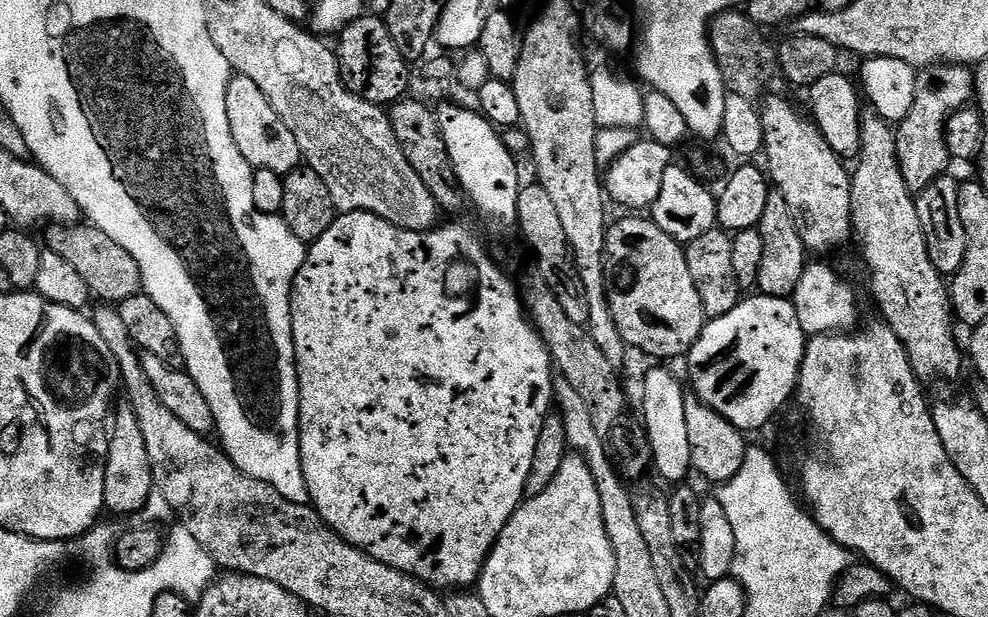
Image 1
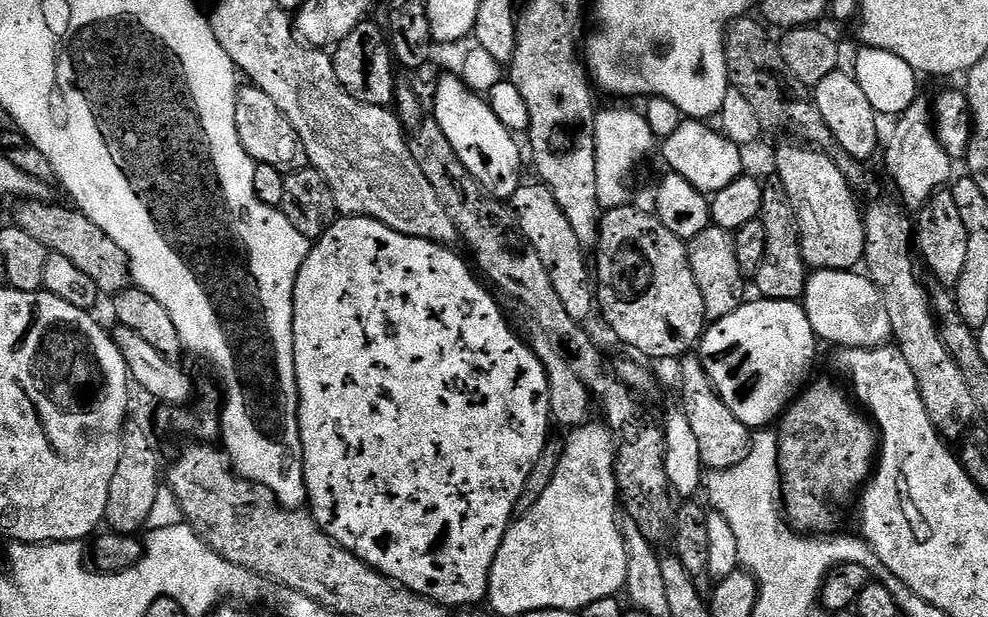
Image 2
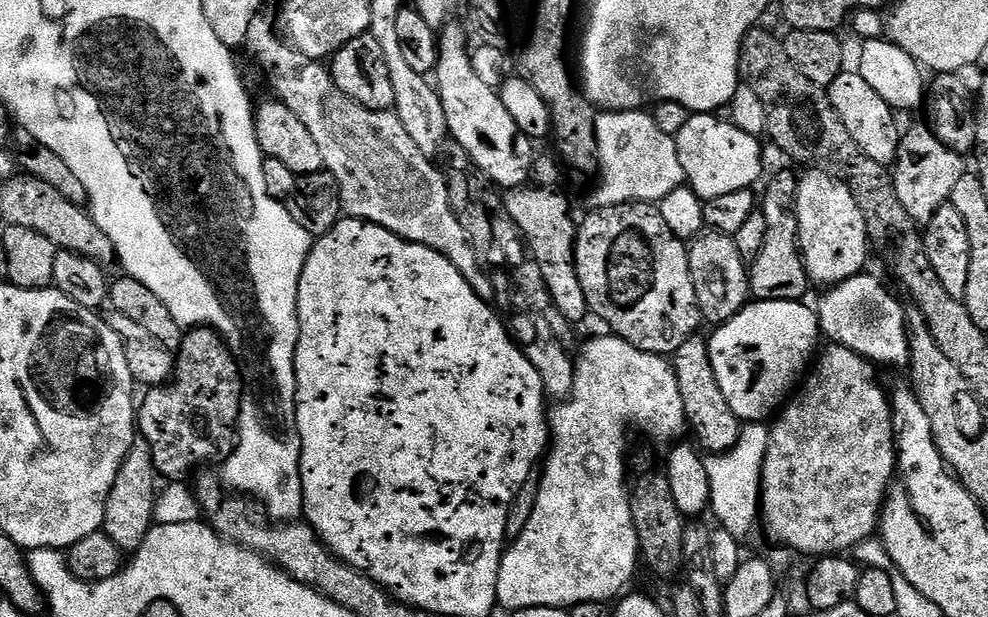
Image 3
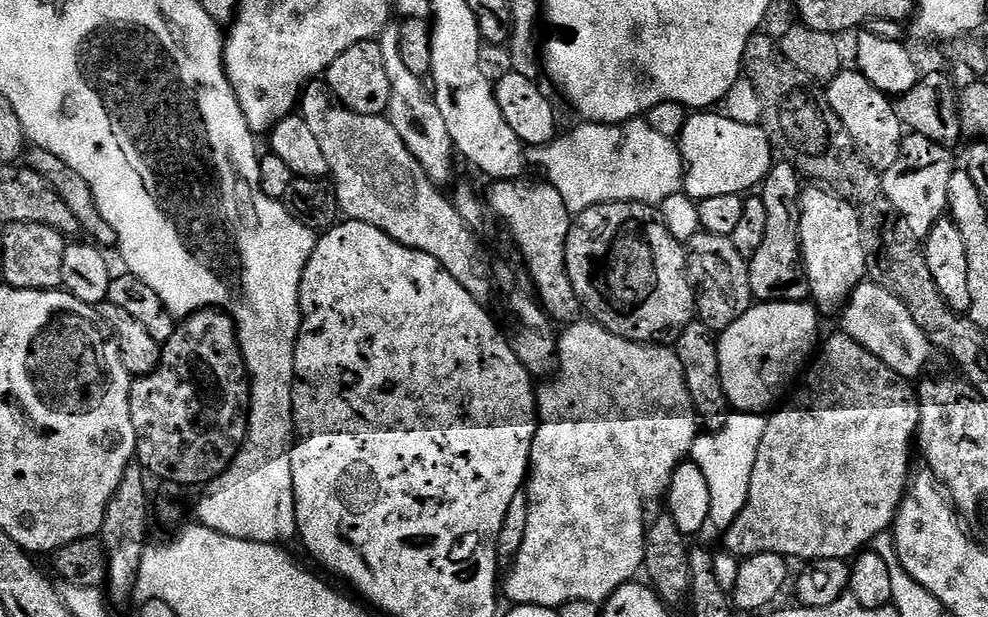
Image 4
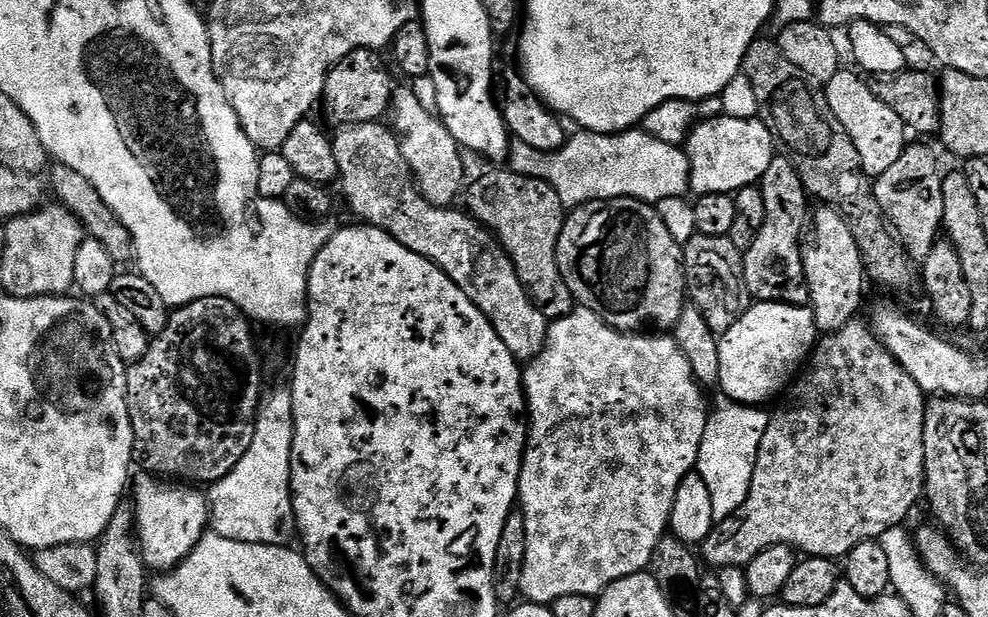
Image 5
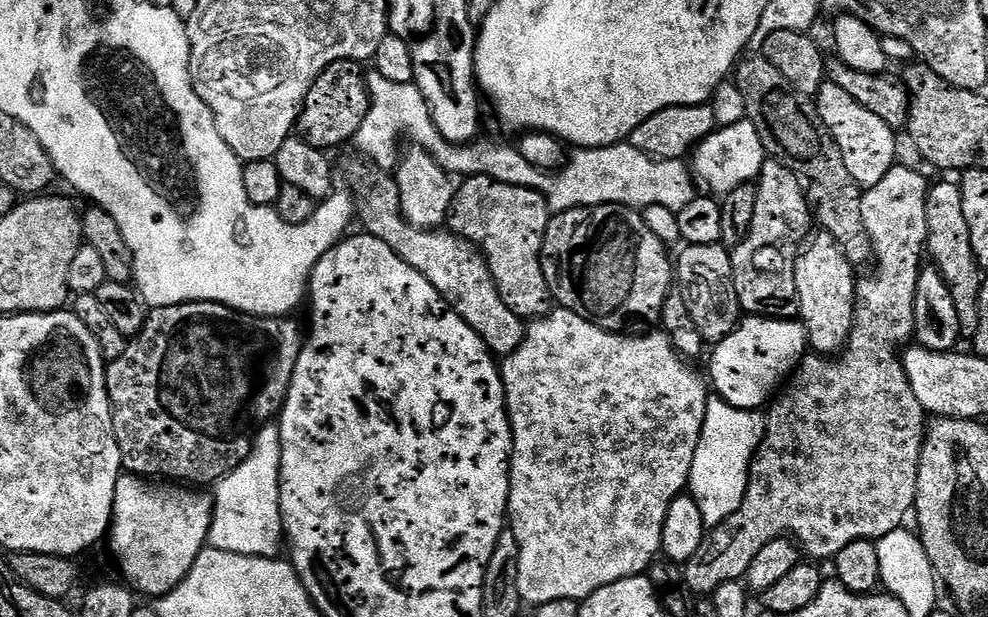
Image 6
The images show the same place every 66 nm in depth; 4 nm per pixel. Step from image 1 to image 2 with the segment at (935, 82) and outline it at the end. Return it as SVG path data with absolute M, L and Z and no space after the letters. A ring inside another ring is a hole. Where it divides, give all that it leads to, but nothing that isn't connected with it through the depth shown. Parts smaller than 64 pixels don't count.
M918 98L895 124L896 129L888 140L888 168L892 171L892 180L896 183L897 190L900 191L899 199L903 207L908 210L919 210L935 192L941 191L953 179L954 162L936 137L934 112L929 101L927 104L924 98Z

